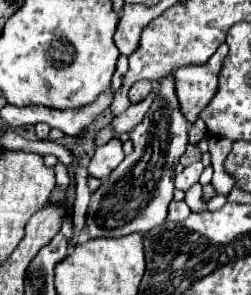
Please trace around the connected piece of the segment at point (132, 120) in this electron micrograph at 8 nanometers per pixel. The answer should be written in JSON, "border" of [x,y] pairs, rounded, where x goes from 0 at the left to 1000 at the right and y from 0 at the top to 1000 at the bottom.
{"border":[[[614,302],[614,308],[606,308],[606,315],[598,315],[566,349],[518,356],[494,383],[478,383],[470,397],[454,397],[454,403],[446,403],[446,431],[462,437],[462,458],[510,451],[526,431],[542,431],[542,424],[574,403],[574,390],[582,390],[582,376],[598,369],[614,329],[622,329],[622,302]]]}

